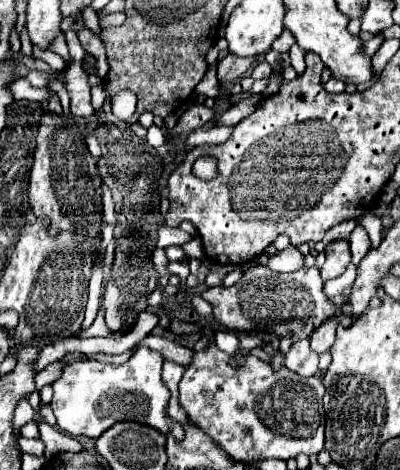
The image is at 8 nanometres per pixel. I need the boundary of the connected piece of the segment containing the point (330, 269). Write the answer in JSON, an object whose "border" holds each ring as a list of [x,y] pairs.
{"border":[[[332,241],[332,243],[326,245],[324,253],[326,253],[326,261],[320,267],[322,279],[328,281],[328,279],[340,277],[346,271],[348,263],[350,263],[350,247],[348,247],[348,241]]]}

